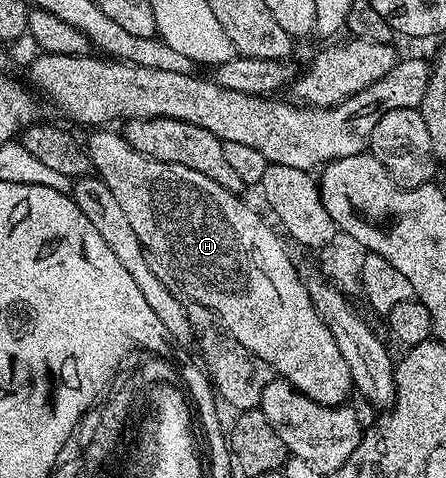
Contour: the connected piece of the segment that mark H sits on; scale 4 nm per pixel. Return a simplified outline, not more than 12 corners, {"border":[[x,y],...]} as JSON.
{"border":[[97,129],[135,237],[239,345],[328,407],[354,390],[241,195]]}

